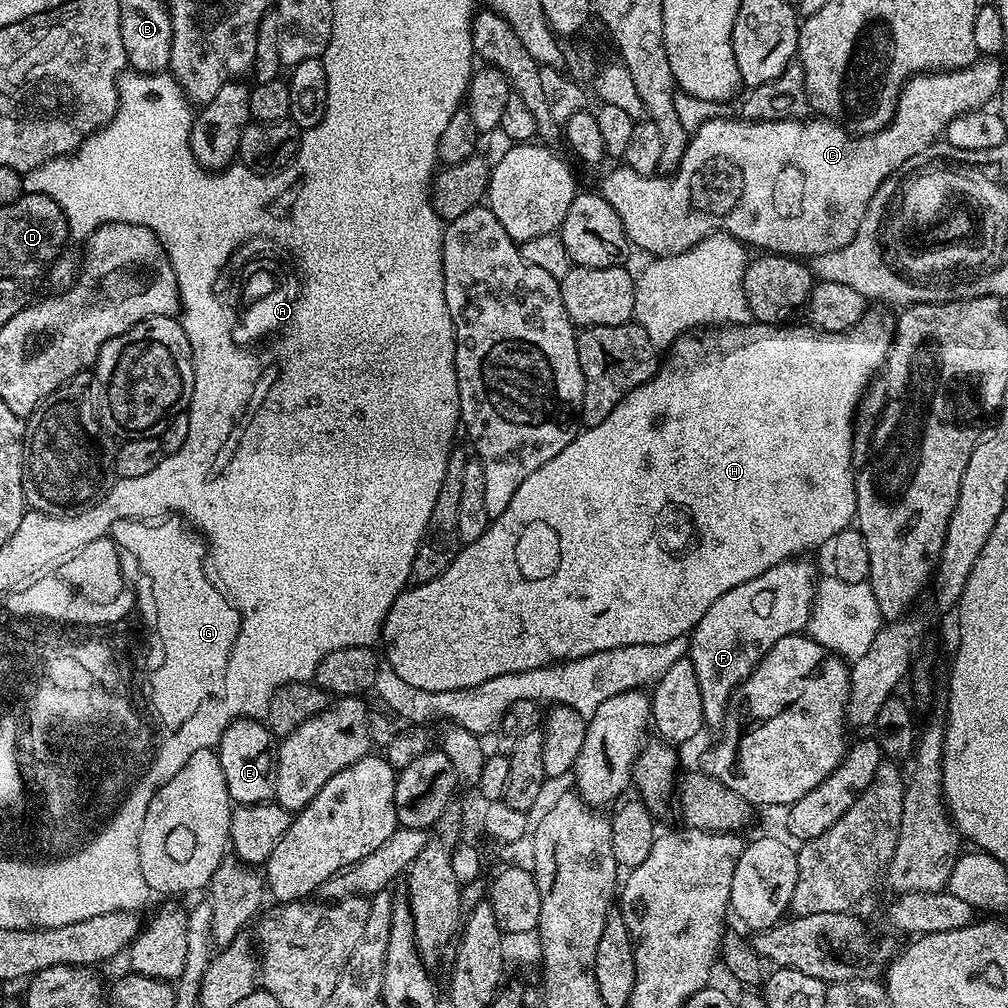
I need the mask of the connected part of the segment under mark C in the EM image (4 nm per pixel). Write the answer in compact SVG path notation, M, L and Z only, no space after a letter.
M978 58L970 66L956 68L953 72L922 72L918 76L911 76L904 83L904 89L900 91L892 121L882 130L867 134L853 134L847 128L841 128L839 124L834 124L823 118L805 118L802 120L745 120L737 118L737 120L732 120L733 118L728 116L719 116L702 126L698 126L698 130L689 135L688 145L682 154L682 162L676 167L675 172L643 176L630 170L627 166L619 166L620 168L614 169L598 185L598 191L606 198L606 202L610 202L610 206L614 206L618 218L622 218L622 226L626 230L628 239L639 251L641 248L642 251L649 252L649 257L652 258L682 254L693 248L699 240L715 232L730 234L749 249L760 248L756 250L764 254L813 258L830 251L837 251L854 238L859 223L862 222L863 216L867 212L867 207L874 203L876 191L886 182L888 176L897 172L910 158L914 158L919 152L937 143L944 135L944 128L954 118L958 118L958 114L966 114L975 108L983 108L989 103L987 100L995 94L996 87L1000 84L1000 64L998 61L999 59L996 58Z

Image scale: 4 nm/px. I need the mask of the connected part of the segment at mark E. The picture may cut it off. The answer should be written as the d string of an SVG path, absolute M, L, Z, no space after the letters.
M236 718L225 724L224 732L220 735L218 755L222 762L222 774L226 774L226 790L233 805L266 804L275 797L274 735L266 723L256 718Z

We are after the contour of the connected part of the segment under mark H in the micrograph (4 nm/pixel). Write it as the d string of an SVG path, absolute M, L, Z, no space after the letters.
M869 307L865 311L864 317L848 332L821 332L820 329L811 326L805 326L805 328L788 327L792 326L749 322L731 326L712 326L704 331L693 330L679 336L667 353L667 356L669 355L668 361L665 364L663 361L657 367L656 373L642 386L638 386L630 394L626 394L626 398L622 398L622 402L618 402L618 406L614 406L614 410L610 410L610 418L606 418L606 422L593 424L577 431L575 438L570 442L570 446L566 446L566 450L562 450L562 454L554 454L554 458L550 458L550 462L546 462L546 466L538 466L538 470L534 470L534 474L530 474L530 478L526 478L526 482L522 482L522 486L518 486L517 492L514 493L514 499L510 501L510 506L506 506L506 510L501 516L495 517L489 523L488 528L482 534L482 538L474 538L474 542L463 545L460 553L454 558L454 562L450 562L450 566L446 566L446 570L442 570L442 574L438 574L438 578L434 578L425 584L409 586L396 597L394 606L390 606L390 610L384 619L383 659L388 660L395 673L408 685L418 686L421 690L436 692L464 690L467 687L480 686L498 675L535 670L547 664L580 659L584 655L594 654L596 651L614 650L616 647L634 646L635 644L670 642L671 639L679 636L688 636L702 618L702 614L706 614L706 610L710 610L710 606L714 606L714 602L718 602L718 598L722 598L722 594L726 594L726 590L734 590L734 586L742 586L742 582L750 582L750 578L758 578L758 574L766 574L766 570L770 570L782 562L803 557L805 554L812 554L808 552L814 551L815 548L823 549L828 541L834 538L834 534L853 527L856 518L856 472L854 471L854 464L852 468L854 421L860 399L865 395L868 384L885 367L888 351L892 345L892 336L896 333L896 321L893 313L883 312L880 308Z

